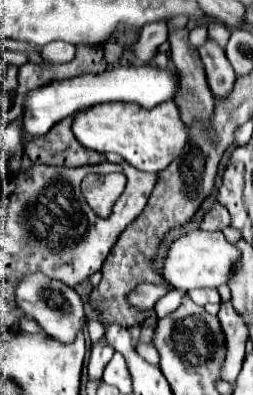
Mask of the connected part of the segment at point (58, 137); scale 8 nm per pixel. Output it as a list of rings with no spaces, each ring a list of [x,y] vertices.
[[[68,116],[60,120],[52,130],[36,140],[30,140],[24,146],[26,156],[34,164],[52,164],[52,166],[86,166],[86,164],[100,164],[106,160],[104,154],[94,150],[84,150],[72,136],[72,120],[74,116]]]

